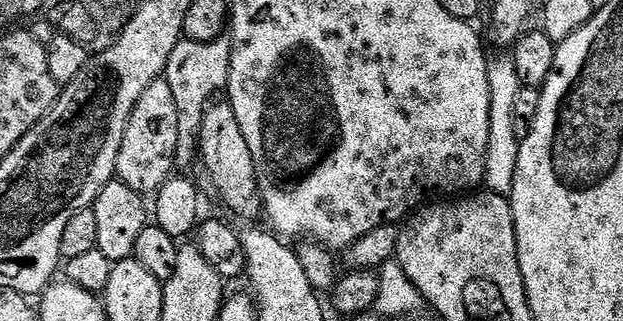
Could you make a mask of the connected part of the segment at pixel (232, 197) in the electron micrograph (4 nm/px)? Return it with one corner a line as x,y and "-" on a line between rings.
228,101
214,102
205,110
199,140
199,159
200,162
205,162
205,171
209,174
218,197
231,214
238,215
241,219
253,219
262,214
255,157
251,157
247,137
243,137
243,129
239,129
239,117
235,117
235,109

